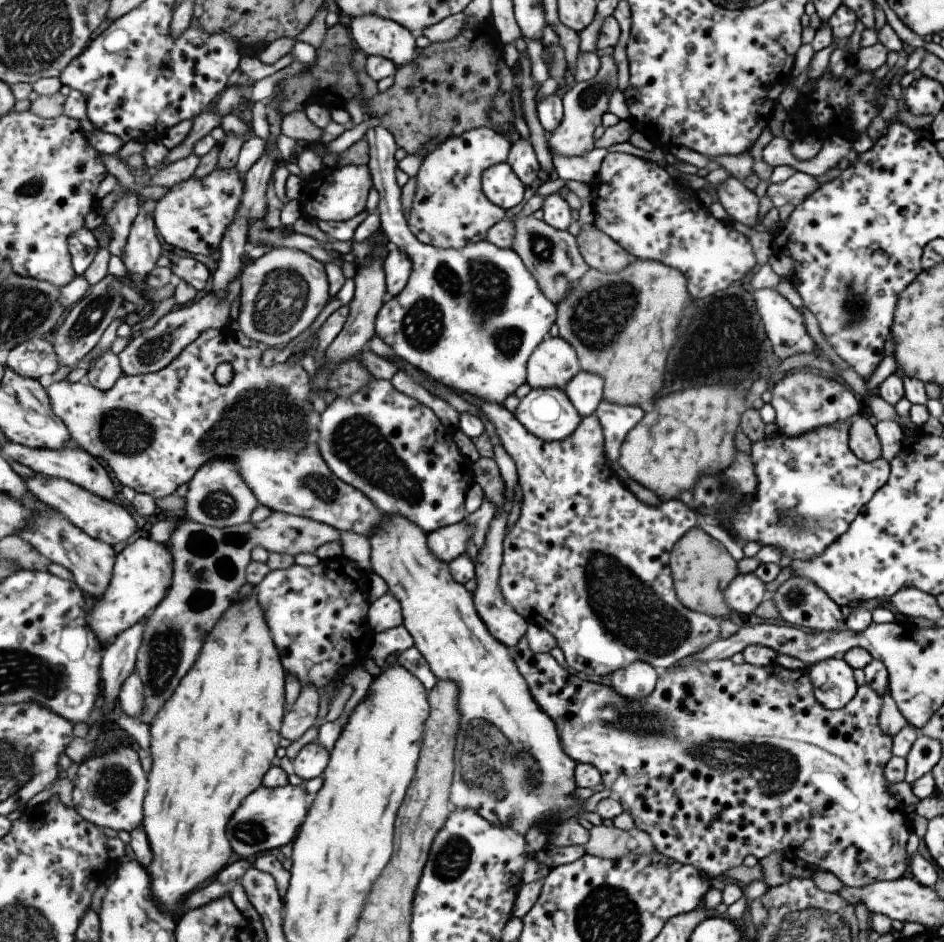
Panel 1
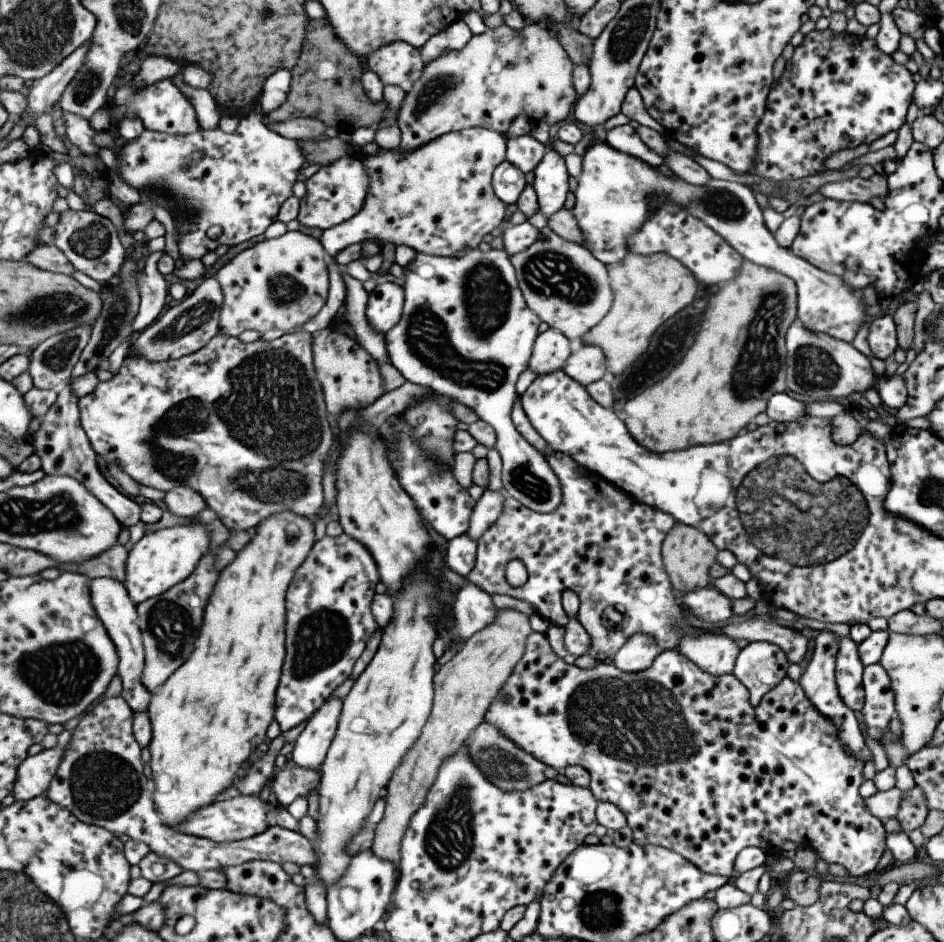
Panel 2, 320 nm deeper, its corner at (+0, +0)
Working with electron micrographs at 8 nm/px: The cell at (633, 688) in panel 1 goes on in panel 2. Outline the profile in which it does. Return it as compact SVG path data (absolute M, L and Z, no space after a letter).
M637 633L615 655L614 663L628 673L644 671L651 666L652 658L660 651L651 635Z

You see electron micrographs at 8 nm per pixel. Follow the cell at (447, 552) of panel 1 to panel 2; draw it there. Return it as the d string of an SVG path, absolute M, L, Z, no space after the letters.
M486 489L483 496L478 500L470 529L467 534L472 539L478 540L498 521L504 511L504 504L507 498L506 493Z

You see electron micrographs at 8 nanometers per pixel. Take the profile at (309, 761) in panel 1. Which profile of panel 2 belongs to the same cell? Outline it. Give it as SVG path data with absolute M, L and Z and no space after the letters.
M330 697L307 722L305 730L293 744L293 762L300 767L319 770L336 737L344 699Z

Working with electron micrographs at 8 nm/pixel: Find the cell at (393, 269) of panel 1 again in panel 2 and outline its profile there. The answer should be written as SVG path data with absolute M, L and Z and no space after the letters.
M386 281L377 285L370 293L366 315L368 323L378 333L386 334L403 318L405 289Z

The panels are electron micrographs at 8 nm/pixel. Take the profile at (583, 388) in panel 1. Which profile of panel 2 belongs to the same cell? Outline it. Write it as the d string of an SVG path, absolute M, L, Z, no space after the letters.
M584 344L567 359L563 369L586 387L604 378L608 371L608 360L600 346Z

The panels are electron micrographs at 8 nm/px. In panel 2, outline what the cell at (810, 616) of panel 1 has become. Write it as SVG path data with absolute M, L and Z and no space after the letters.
M838 637L834 675L841 700L853 712L861 710L864 701L862 668L857 645L848 637Z

